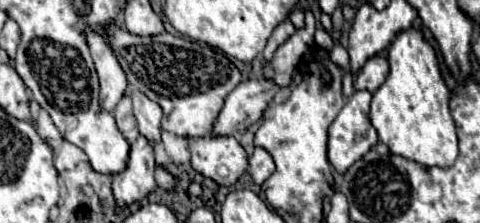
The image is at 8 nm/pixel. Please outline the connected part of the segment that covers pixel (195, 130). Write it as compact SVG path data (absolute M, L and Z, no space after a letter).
M109 22L99 32L111 42L111 50L117 56L129 84L163 108L163 130L175 132L183 138L211 134L227 94L241 82L241 72L223 52L213 50L207 44L177 38L169 32L147 38L135 36L115 22Z

